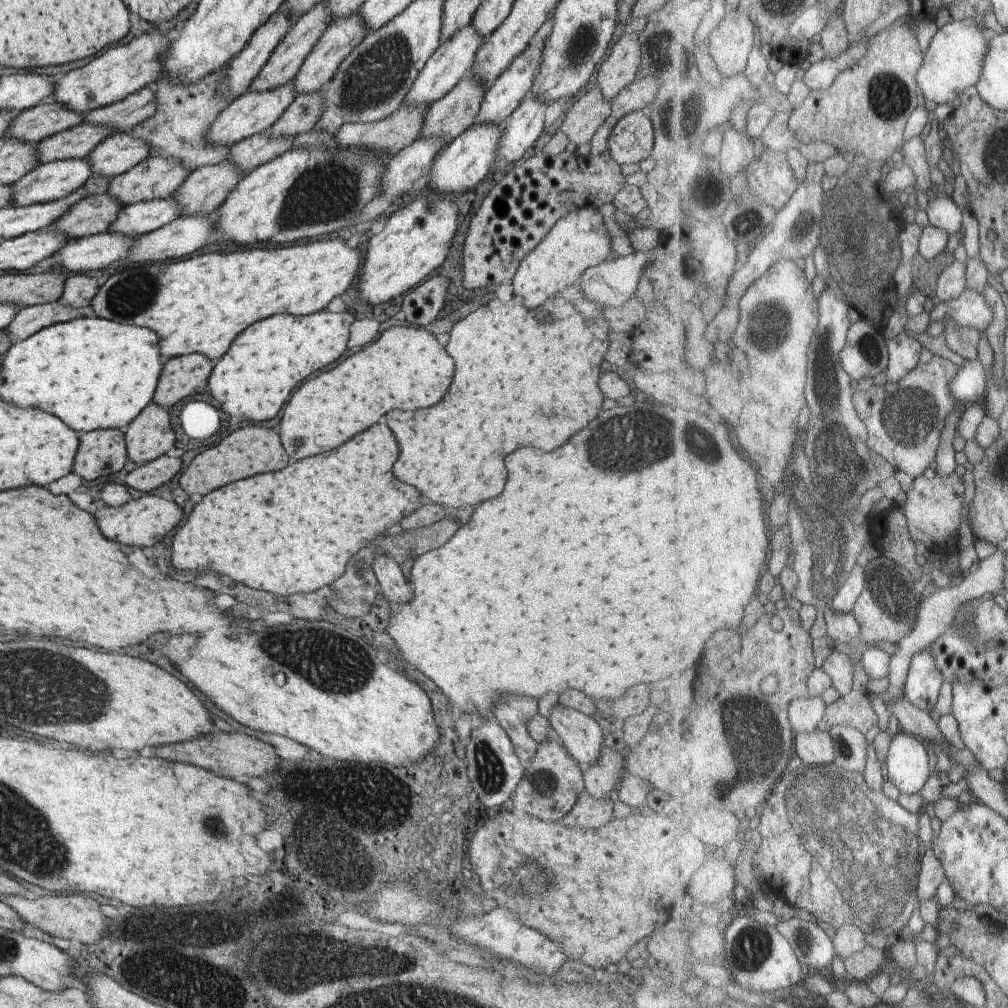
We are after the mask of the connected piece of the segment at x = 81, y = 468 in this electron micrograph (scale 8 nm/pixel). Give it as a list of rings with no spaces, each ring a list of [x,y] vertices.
[[[97,429],[78,434],[78,447],[70,472],[85,482],[115,474],[125,464],[122,429]]]

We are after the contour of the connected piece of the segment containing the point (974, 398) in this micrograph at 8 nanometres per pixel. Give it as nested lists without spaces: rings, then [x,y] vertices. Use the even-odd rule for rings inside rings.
[[[967,360],[950,387],[964,406],[985,400],[989,388],[989,374],[985,364],[981,361]]]

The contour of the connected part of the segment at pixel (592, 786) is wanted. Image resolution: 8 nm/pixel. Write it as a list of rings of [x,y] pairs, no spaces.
[[[603,745],[597,761],[581,770],[584,792],[596,799],[607,796],[625,775],[624,766],[624,752]]]

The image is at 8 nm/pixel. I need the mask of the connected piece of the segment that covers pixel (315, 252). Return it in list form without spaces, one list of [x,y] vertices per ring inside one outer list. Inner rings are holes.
[[[336,238],[333,240],[319,240],[314,242],[307,242],[307,244],[300,244],[299,242],[289,245],[278,245],[275,248],[245,248],[241,247],[238,251],[241,252],[224,252],[215,251],[211,254],[201,254],[200,256],[193,256],[188,260],[179,259],[179,262],[162,261],[161,263],[143,263],[142,265],[125,265],[118,267],[115,274],[109,276],[106,281],[100,286],[93,298],[90,300],[89,307],[93,315],[96,317],[107,319],[116,323],[123,323],[126,325],[135,325],[138,327],[145,327],[152,330],[158,338],[158,350],[163,360],[171,357],[178,357],[181,355],[188,355],[197,353],[207,357],[210,361],[221,358],[222,354],[229,348],[231,341],[236,337],[238,332],[247,328],[254,322],[263,320],[264,318],[282,314],[282,315],[308,315],[317,311],[325,310],[325,306],[331,298],[338,296],[347,290],[347,287],[353,278],[357,278],[357,270],[359,270],[359,253],[357,249],[347,249],[343,238]]]

